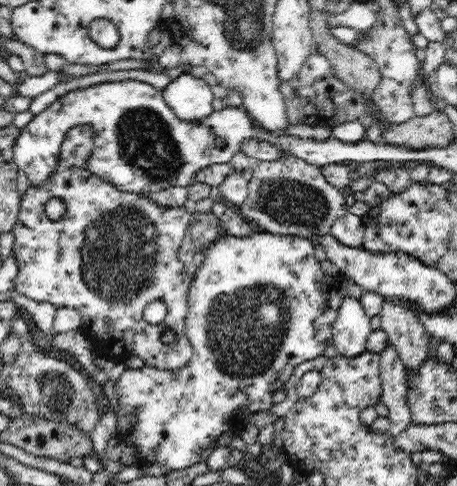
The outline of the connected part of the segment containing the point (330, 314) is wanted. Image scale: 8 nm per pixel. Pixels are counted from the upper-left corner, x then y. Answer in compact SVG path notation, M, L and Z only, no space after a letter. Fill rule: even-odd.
M260 232L246 236L246 238L224 236L224 238L216 240L204 252L204 265L201 267L198 275L193 278L187 299L189 314L185 321L186 335L193 347L193 356L190 362L186 366L178 368L178 370L158 370L146 365L139 369L126 368L121 374L120 380L109 388L109 391L116 398L117 428L126 437L126 444L136 446L137 456L141 462L158 463L168 467L169 470L182 470L198 463L200 455L221 434L234 431L236 424L246 422L248 416L272 408L272 394L282 390L298 364L302 364L302 362L306 362L310 358L316 358L318 354L324 354L326 347L333 344L333 325L337 318L334 308L339 308L341 302L328 302L328 304L324 302L322 280L326 276L324 276L322 271L321 262L316 260L313 248L313 241L308 238Z

